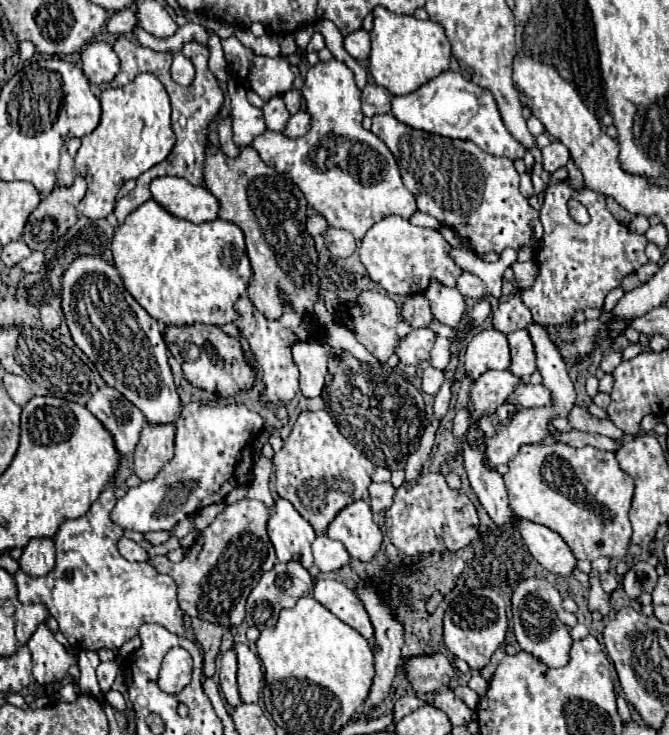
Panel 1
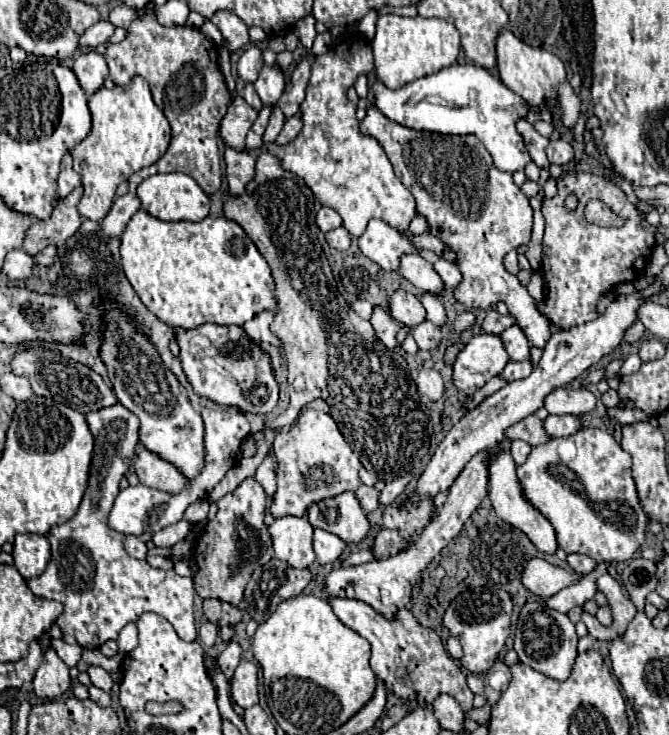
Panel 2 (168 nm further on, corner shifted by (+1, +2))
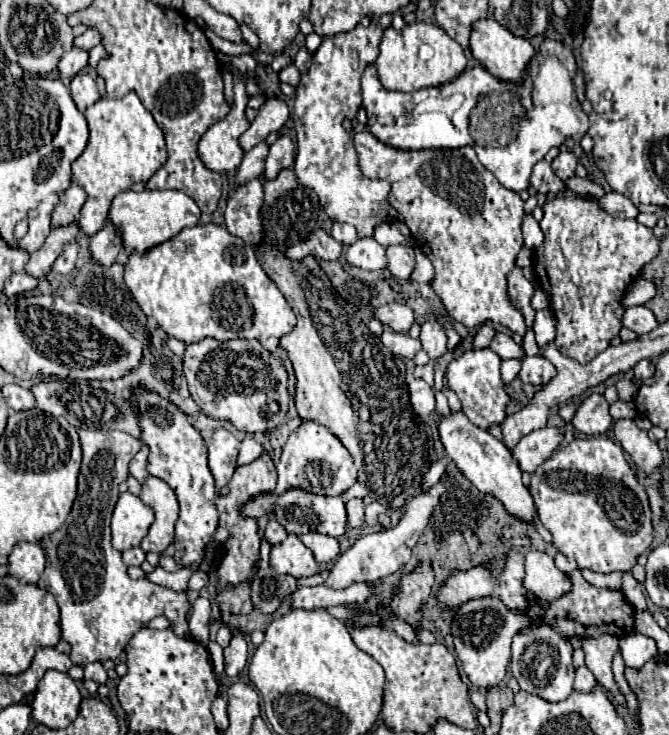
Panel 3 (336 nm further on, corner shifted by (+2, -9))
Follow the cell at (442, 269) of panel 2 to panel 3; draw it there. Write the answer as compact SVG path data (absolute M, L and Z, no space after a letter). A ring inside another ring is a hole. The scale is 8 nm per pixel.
M415 248L415 260L417 260L417 268L413 270L413 280L419 282L419 284L429 284L429 282L433 282L435 270L433 270L431 262L427 260L427 256L425 256L419 248Z

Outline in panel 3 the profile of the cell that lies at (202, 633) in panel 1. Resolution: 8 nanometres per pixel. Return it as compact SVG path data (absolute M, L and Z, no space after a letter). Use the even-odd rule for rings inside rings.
M249 582L239 584L237 588L227 588L225 592L219 592L215 598L215 604L225 616L227 614L249 614L253 610Z

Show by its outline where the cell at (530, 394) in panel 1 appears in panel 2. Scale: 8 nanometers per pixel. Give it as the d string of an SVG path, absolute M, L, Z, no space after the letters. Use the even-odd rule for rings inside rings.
M556 389L546 397L546 409L552 415L584 415L590 413L598 403L598 397L588 389Z

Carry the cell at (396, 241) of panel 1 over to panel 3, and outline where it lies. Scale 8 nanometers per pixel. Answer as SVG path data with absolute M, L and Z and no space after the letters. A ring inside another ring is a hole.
M359 238L347 250L347 262L363 270L383 270L387 268L385 248L375 242L375 238Z

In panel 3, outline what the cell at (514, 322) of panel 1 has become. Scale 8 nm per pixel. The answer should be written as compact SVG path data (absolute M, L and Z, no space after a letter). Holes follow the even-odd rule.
M481 326L479 330L477 330L477 334L475 334L475 342L473 342L473 346L475 348L487 348L489 344L491 344L491 340L493 340L493 336L497 334L497 330L495 328L491 328L491 326Z

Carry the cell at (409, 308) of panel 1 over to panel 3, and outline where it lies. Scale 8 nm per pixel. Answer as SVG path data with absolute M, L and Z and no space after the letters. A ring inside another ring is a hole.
M399 302L385 304L385 306L377 308L373 312L373 316L377 320L381 320L381 324L389 326L395 332L407 332L415 324L415 320L417 320L415 312L407 304L399 304Z

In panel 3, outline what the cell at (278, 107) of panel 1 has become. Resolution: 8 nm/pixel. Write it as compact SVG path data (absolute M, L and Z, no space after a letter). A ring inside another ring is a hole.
M259 142L255 148L245 152L243 162L239 166L239 172L237 172L237 184L245 184L245 182L257 178L265 168L267 154L269 154L269 144L267 142Z

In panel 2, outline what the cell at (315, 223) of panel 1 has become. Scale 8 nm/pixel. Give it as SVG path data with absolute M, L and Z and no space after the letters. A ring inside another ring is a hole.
M322 207L322 209L318 211L318 215L316 215L316 223L318 223L318 227L326 233L326 231L330 231L330 229L340 227L340 225L342 225L342 217L340 217L334 209Z

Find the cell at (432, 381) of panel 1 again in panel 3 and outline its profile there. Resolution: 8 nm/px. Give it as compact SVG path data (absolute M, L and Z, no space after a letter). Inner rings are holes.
M413 378L409 382L409 396L411 396L411 404L415 414L419 414L421 418L429 416L435 412L435 396L433 396L433 388L421 380L421 378Z

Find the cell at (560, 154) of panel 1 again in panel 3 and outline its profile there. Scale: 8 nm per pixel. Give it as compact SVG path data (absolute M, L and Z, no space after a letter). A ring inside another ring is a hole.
M561 148L559 156L557 156L557 158L555 158L551 164L553 164L553 170L555 170L555 174L557 174L561 180L567 180L567 178L575 176L577 158L575 158L575 156L573 156L569 150Z

